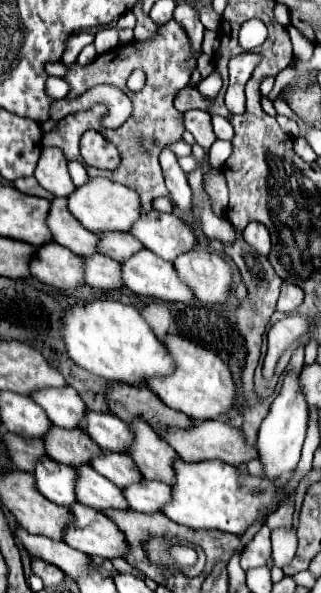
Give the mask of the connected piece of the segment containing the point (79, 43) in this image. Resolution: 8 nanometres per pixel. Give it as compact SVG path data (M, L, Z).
M77 33L77 35L69 37L69 41L67 41L67 49L65 49L65 55L63 55L61 61L63 61L65 65L75 63L77 55L81 53L81 49L83 49L85 45L89 45L89 43L93 43L93 35L91 35L91 33Z

